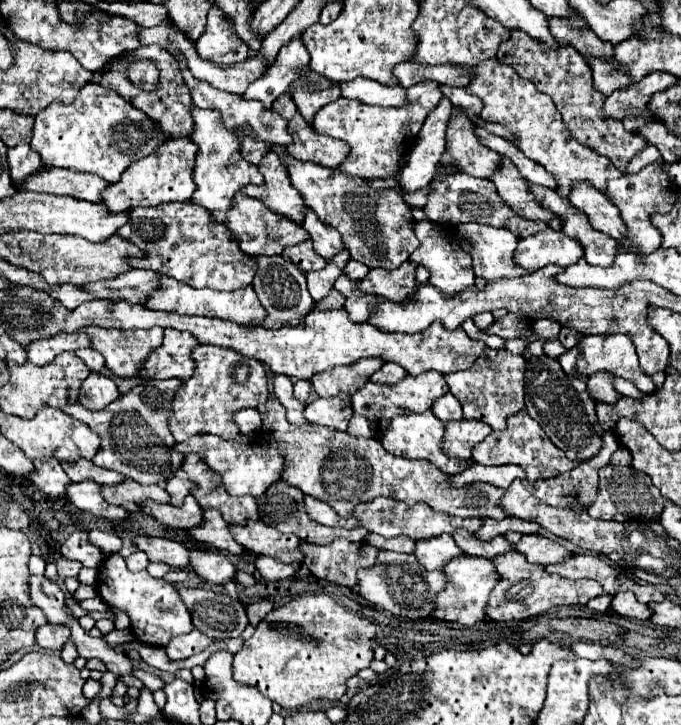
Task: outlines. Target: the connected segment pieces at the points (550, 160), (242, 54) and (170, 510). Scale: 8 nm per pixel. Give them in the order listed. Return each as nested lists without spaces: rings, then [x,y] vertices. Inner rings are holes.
[[[488,59],[476,65],[474,79],[466,87],[466,91],[484,101],[484,109],[480,113],[484,121],[504,125],[506,129],[516,133],[516,145],[520,147],[520,151],[528,159],[544,165],[544,169],[548,169],[548,173],[556,177],[562,197],[568,197],[572,185],[580,181],[588,181],[592,187],[606,193],[606,181],[624,175],[606,157],[598,155],[586,145],[580,145],[566,129],[562,115],[556,111],[552,99],[546,93],[540,93],[530,81],[524,81],[510,65],[504,65],[498,59]]]
[[[218,5],[210,9],[206,31],[196,41],[196,49],[200,57],[218,65],[232,65],[250,57],[248,45],[240,45],[240,39],[236,37],[236,33],[232,33],[228,17],[220,13]]]
[[[188,495],[184,499],[182,505],[174,507],[174,505],[162,505],[156,501],[144,501],[142,509],[154,517],[158,523],[172,527],[172,529],[192,529],[194,525],[198,525],[202,521],[202,507],[196,503],[196,499],[192,495]]]

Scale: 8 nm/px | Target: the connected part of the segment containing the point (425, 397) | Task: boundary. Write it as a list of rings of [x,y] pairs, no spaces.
[[[430,371],[430,373],[422,373],[420,377],[404,377],[404,381],[396,383],[396,385],[378,385],[378,383],[368,383],[364,385],[364,389],[358,389],[352,395],[352,409],[354,413],[364,415],[368,421],[372,423],[390,423],[392,417],[396,417],[396,413],[424,413],[428,411],[434,401],[442,395],[448,393],[448,385],[444,381],[442,373]]]

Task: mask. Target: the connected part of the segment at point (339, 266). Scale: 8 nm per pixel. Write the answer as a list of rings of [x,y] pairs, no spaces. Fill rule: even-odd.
[[[344,249],[344,251],[338,253],[332,261],[328,261],[328,265],[326,265],[322,271],[308,273],[308,275],[306,275],[306,279],[308,279],[308,291],[310,291],[310,295],[312,295],[312,299],[314,299],[316,303],[330,295],[330,291],[332,291],[332,287],[334,287],[334,281],[342,275],[344,265],[348,263],[348,259],[350,259],[348,249]]]

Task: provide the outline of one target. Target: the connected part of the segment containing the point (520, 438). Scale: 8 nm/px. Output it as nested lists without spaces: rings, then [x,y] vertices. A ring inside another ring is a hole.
[[[524,411],[508,417],[508,427],[504,431],[492,431],[480,445],[476,445],[472,459],[482,465],[508,465],[508,463],[520,465],[522,469],[526,469],[528,481],[556,477],[560,473],[572,471],[580,463],[580,461],[572,463],[564,453],[560,453],[560,449],[556,449],[548,441],[548,437],[542,433],[536,421],[532,421],[532,417],[528,417],[528,413]]]

